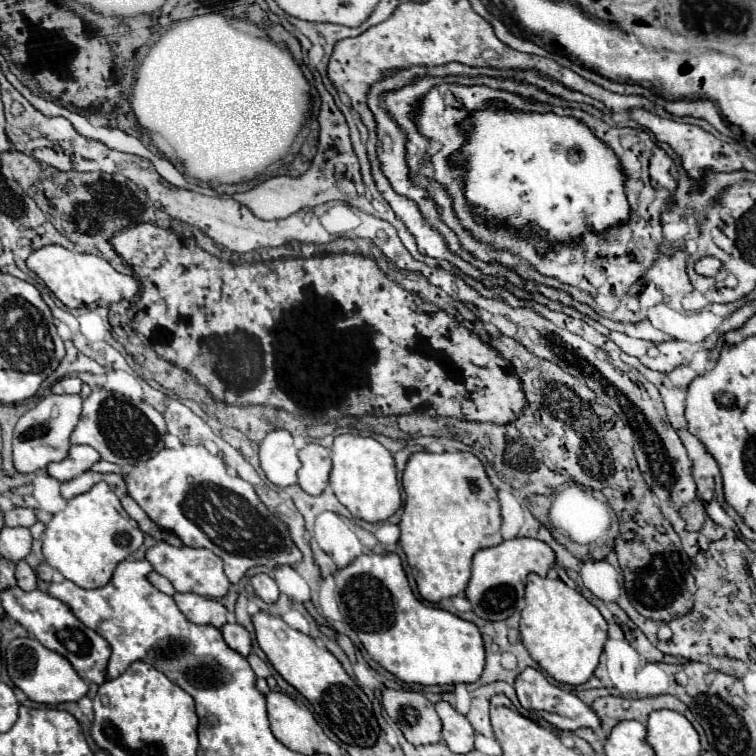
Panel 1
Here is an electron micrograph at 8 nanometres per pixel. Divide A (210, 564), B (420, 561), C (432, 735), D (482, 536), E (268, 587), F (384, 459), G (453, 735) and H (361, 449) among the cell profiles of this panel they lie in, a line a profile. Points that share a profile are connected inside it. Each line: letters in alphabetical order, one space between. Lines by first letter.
A
B D
C
E
F H
G

